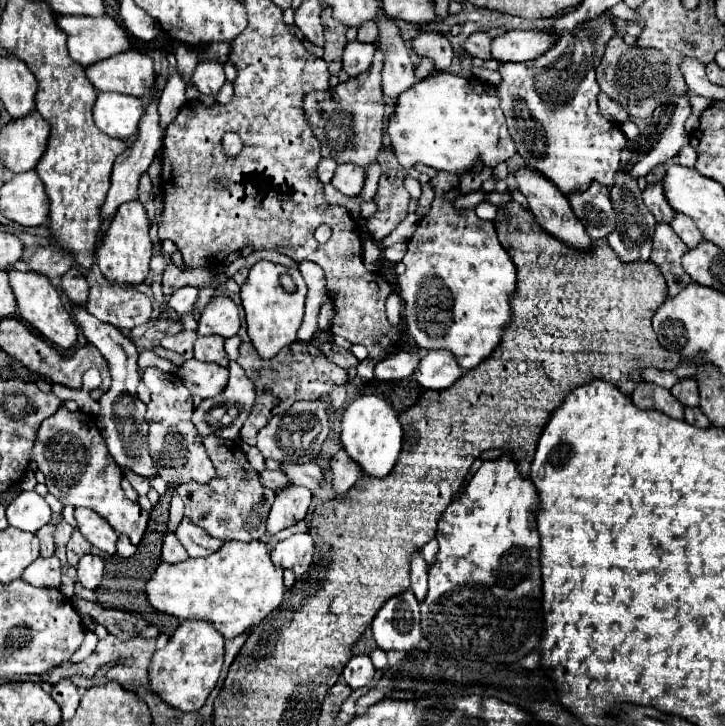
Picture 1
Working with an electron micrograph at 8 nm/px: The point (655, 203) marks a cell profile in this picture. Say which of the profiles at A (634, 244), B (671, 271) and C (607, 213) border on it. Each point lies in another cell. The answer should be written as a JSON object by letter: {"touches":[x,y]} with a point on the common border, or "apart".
{"A":{"touches":[646,207]},"B":{"touches":[663,222]},"C":"apart"}

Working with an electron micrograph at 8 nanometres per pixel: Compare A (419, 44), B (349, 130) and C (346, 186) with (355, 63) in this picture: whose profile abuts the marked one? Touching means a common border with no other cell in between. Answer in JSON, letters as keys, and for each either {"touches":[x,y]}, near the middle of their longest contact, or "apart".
{"A":"apart","B":{"touches":[368,67]},"C":"apart"}

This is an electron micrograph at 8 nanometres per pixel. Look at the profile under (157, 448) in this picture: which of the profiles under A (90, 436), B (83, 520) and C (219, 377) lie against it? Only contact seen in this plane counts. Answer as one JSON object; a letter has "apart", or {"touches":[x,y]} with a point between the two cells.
{"A":"apart","B":"apart","C":{"touches":[184,384]}}

